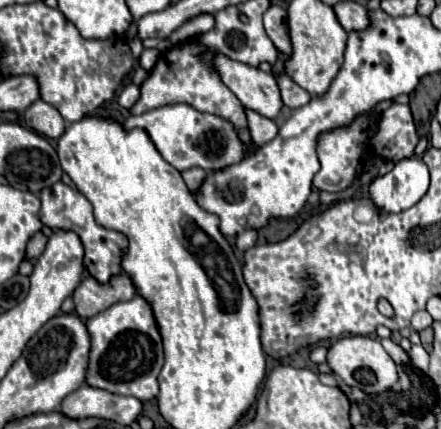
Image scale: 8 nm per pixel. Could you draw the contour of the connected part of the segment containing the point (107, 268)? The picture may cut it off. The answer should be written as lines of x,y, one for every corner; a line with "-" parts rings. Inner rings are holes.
56,182
40,192
40,200
42,200
40,222
44,226
48,226
52,230
66,230
66,232
78,234
78,238
82,240
82,246
84,246
84,268
90,276
94,276
94,280
98,280
100,284
106,284
106,280
124,272
120,262
126,256
126,248
128,248
126,236
116,230
98,226
94,220
94,214
92,214
92,204
88,202
88,198
82,192
78,192
72,186
66,186
64,182

